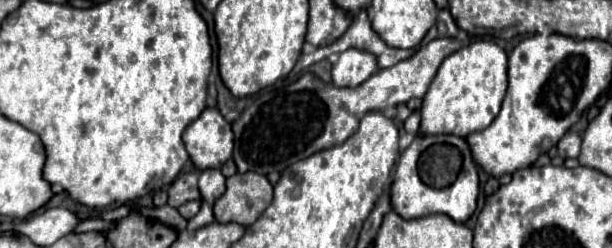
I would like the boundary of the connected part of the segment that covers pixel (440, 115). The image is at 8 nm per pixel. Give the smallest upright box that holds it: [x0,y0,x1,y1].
[419,41,507,135]

